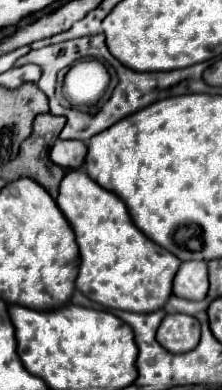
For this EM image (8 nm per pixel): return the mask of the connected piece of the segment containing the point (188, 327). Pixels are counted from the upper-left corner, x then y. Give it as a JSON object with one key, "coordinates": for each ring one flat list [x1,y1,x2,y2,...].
{"coordinates":[[166,315,156,333,158,343,170,353,188,353,200,341,200,321,190,315]]}

